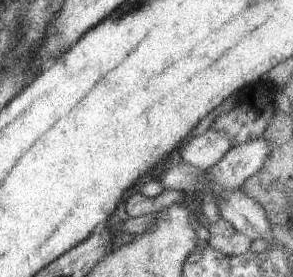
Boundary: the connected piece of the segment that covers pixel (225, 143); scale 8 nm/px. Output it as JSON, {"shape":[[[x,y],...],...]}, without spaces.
{"shape":[[[214,128],[202,136],[191,136],[178,149],[176,157],[192,168],[207,170],[232,148],[228,134]]]}

